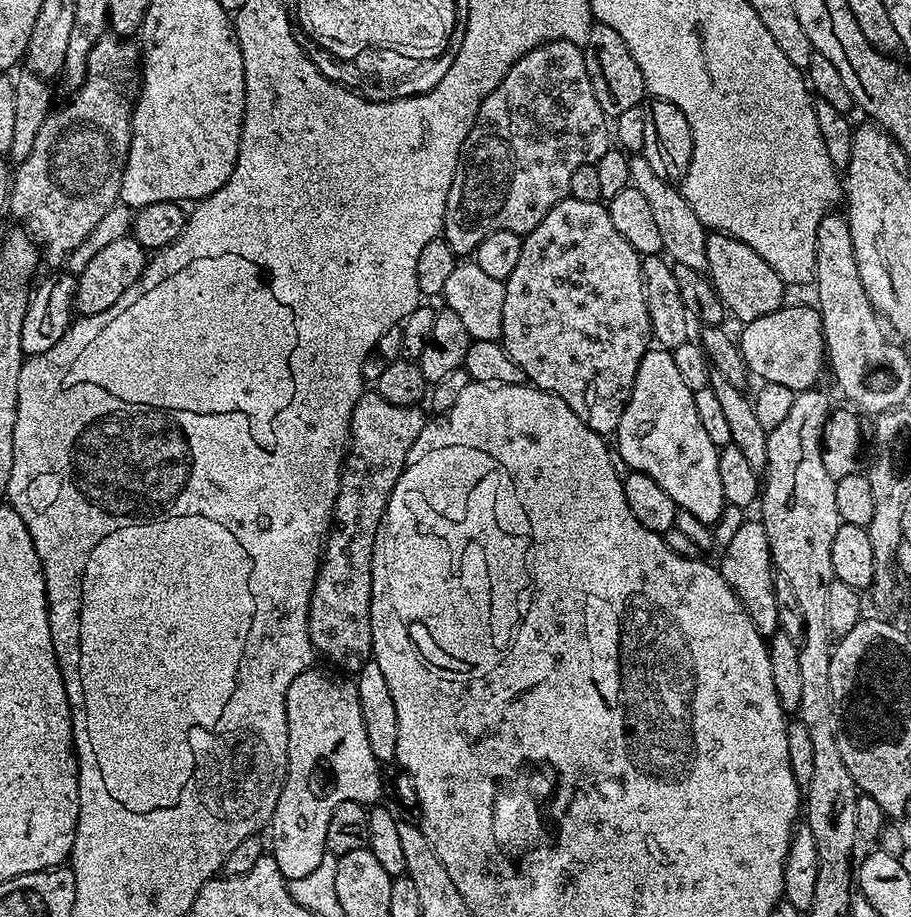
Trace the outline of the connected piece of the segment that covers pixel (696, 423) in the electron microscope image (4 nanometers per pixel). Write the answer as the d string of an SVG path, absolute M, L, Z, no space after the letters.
M659 346L649 347L642 362L638 362L638 374L634 374L634 390L630 390L628 404L622 410L622 418L614 433L614 448L621 452L631 471L645 472L674 498L677 508L690 510L694 518L712 526L722 514L726 501L722 494L722 478L718 475L720 453L714 442L706 435L702 421L698 419L698 409L694 406L696 394L682 382L678 366L671 351Z

